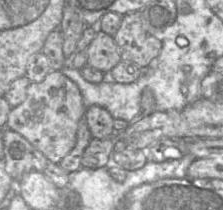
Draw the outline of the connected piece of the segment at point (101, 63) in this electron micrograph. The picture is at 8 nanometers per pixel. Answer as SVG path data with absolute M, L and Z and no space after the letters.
M97 29L87 49L87 65L108 74L121 60L113 37Z

